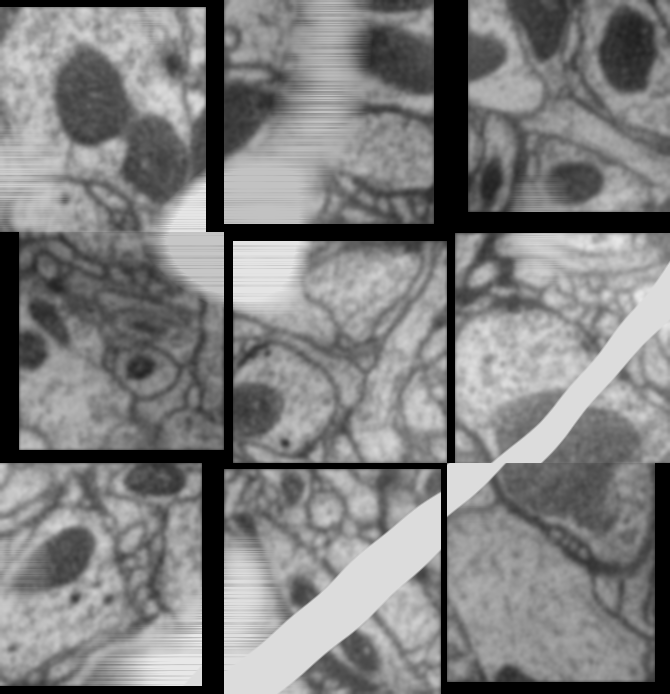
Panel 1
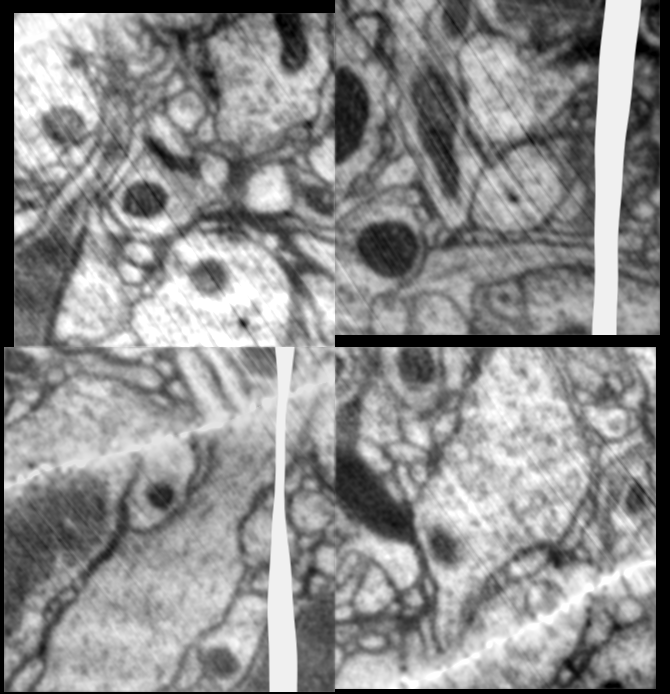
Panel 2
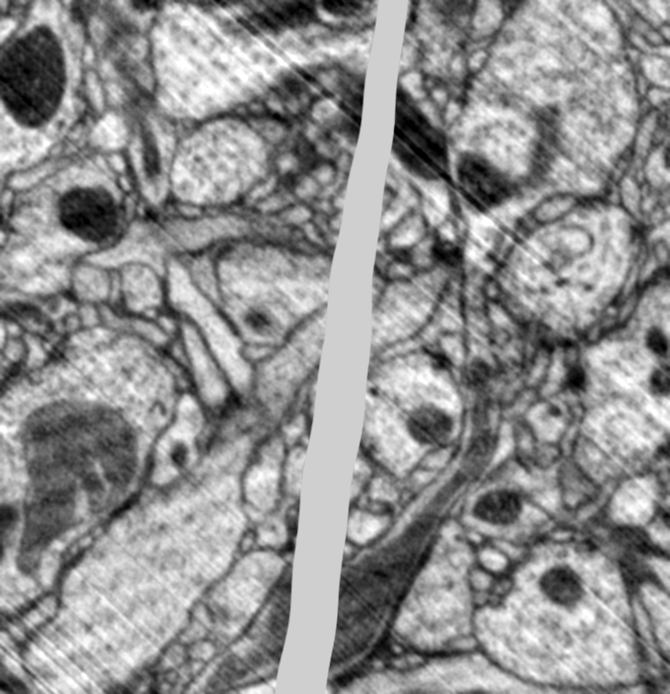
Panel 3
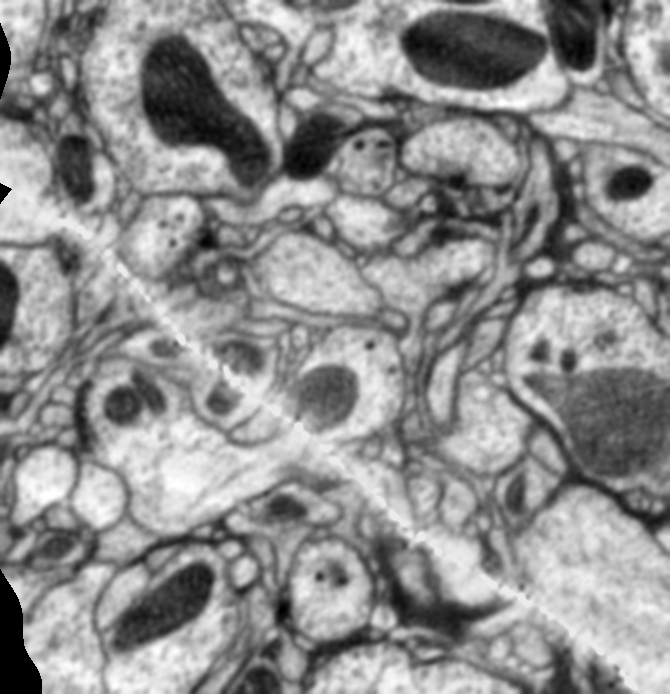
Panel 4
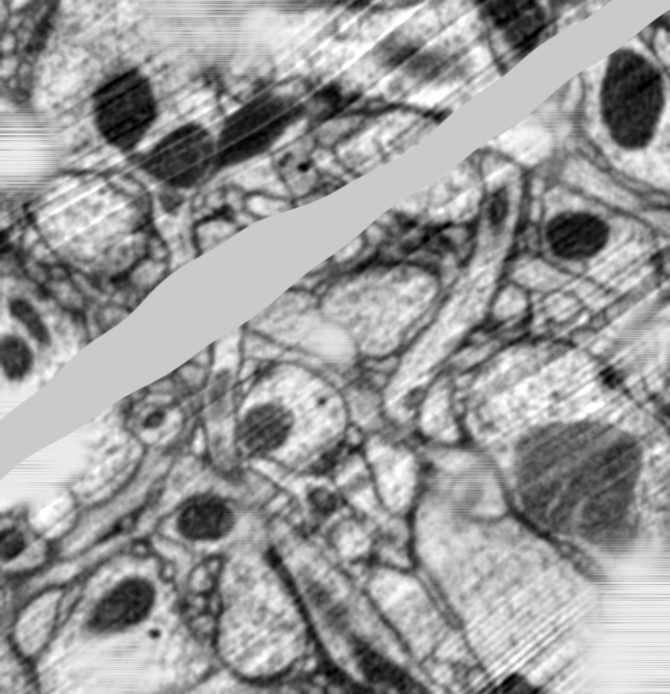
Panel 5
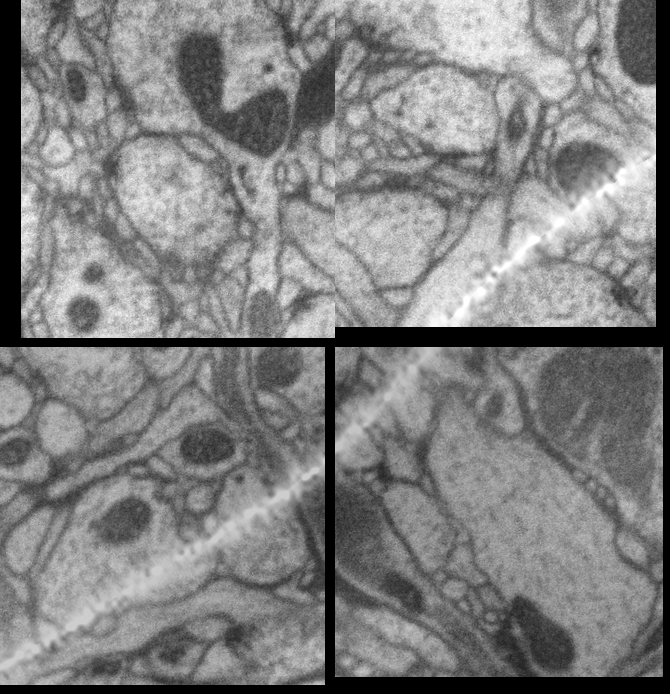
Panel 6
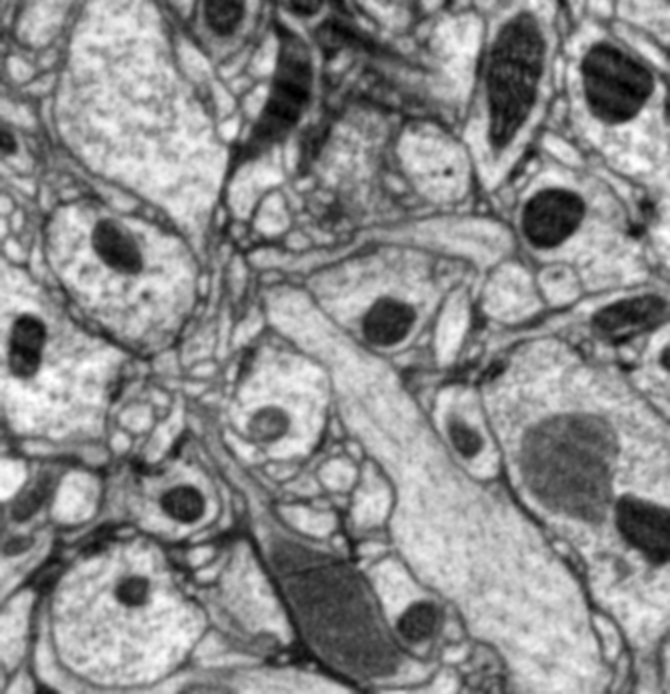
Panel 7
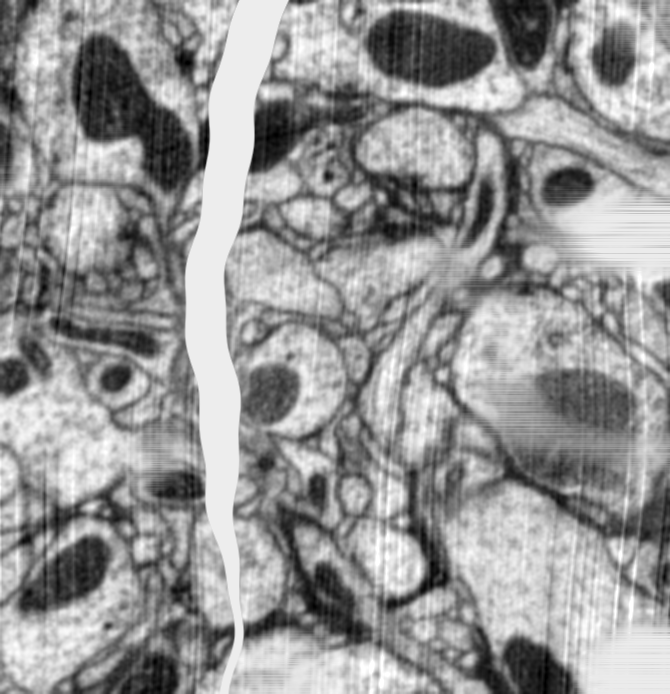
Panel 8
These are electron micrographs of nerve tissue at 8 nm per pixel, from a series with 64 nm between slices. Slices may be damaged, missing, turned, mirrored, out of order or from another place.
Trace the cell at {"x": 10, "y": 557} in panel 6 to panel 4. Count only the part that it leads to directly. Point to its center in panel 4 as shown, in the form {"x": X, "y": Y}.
{"x": 129, "y": 583}

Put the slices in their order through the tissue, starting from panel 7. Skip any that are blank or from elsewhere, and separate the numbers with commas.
7, 2, 3, 6, 5, 1, 8, 4

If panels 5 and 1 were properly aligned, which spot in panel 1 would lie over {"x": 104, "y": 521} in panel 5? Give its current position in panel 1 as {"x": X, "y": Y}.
{"x": 47, "y": 474}

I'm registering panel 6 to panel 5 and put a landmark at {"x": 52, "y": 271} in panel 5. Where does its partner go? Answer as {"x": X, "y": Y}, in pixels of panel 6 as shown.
{"x": 135, "y": 246}

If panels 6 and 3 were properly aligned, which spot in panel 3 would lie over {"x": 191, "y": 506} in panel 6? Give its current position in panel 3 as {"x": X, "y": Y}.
{"x": 502, "y": 567}

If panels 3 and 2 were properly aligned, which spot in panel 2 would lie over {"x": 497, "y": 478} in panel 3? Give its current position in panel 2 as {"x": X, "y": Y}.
{"x": 136, "y": 171}

